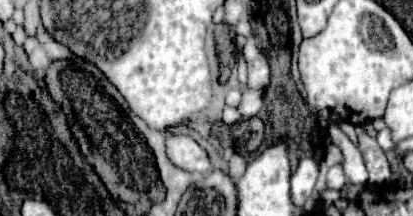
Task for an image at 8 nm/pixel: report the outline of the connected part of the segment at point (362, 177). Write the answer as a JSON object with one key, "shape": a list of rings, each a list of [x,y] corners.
{"shape":[[[319,120],[321,126],[327,130],[327,134],[331,136],[333,144],[337,144],[345,156],[345,162],[341,164],[345,170],[345,176],[351,184],[367,184],[367,168],[363,164],[363,156],[359,152],[359,148],[347,138],[347,134],[343,134],[343,130],[337,124],[331,124],[327,120]]]}

